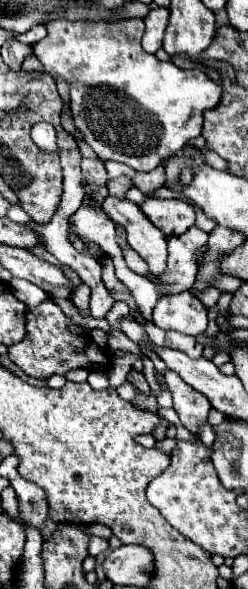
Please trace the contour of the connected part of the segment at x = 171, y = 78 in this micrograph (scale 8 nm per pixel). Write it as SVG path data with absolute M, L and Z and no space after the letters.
M128 18L128 20L118 20L118 22L70 22L70 20L56 20L56 22L48 22L46 28L48 28L48 36L44 40L36 42L32 46L32 50L34 50L36 58L44 64L48 74L60 76L60 78L64 78L70 84L70 98L74 102L74 112L72 112L74 126L82 134L84 142L96 152L96 156L100 160L116 160L116 162L124 162L124 164L132 166L134 170L150 172L156 166L160 166L168 156L172 156L174 152L182 150L182 146L186 146L188 140L200 136L200 132L202 132L202 112L218 106L218 102L220 102L222 86L216 84L214 80L210 80L210 76L204 70L180 70L170 60L162 62L154 54L148 54L148 52L142 50L141 40L145 25L141 18Z

